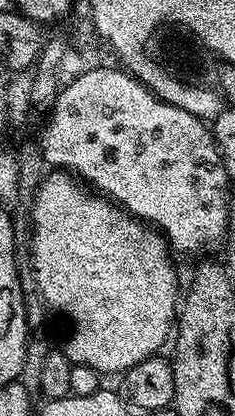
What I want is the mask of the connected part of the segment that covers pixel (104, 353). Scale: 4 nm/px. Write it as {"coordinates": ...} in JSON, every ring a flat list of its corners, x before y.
{"coordinates":[[52,172,36,187,32,198,32,274,36,277,36,286,40,289,39,301,51,313,64,318,64,346,62,353,77,367,89,366,100,374,123,375,125,370,134,368,142,360,159,355,164,341,169,341,178,318,178,294,176,298,176,270,172,267,173,255,163,234,159,230,142,222,140,219,117,206,111,198,104,197,99,192,93,192,79,178,68,172]]}

